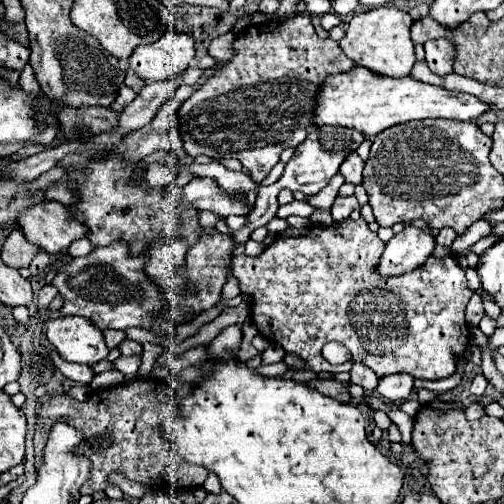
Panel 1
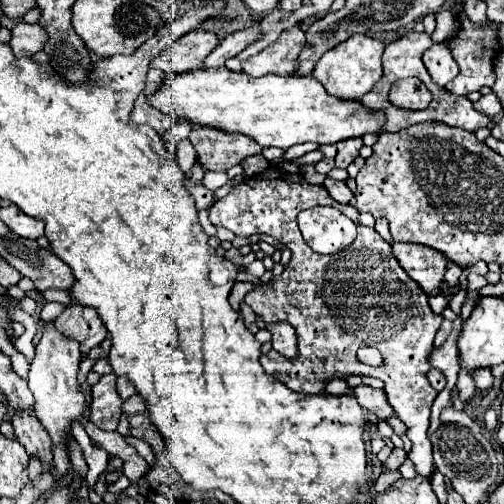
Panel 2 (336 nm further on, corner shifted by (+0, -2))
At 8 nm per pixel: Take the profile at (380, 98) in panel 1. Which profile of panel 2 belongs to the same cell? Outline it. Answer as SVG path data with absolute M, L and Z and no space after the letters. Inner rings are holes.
M226 67L198 69L198 71L184 73L184 75L168 77L164 87L148 99L156 109L162 109L174 119L184 119L194 125L218 127L228 133L244 133L256 139L262 147L280 147L280 149L288 149L292 145L308 143L308 141L324 145L324 143L338 143L338 141L352 139L352 137L364 137L366 133L382 133L384 123L386 123L384 111L372 111L370 107L358 101L338 99L330 95L316 77L310 77L310 75L308 77L264 75L264 77L254 79L244 73L228 71Z

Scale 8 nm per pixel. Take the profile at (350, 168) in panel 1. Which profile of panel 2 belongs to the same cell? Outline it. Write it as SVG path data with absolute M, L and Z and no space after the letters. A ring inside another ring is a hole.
M360 137L340 141L340 169L346 169L358 157L360 147L362 147L362 139Z

